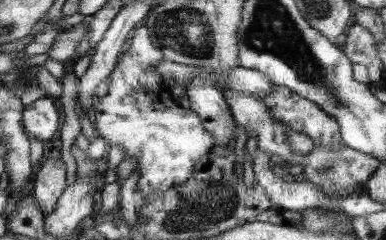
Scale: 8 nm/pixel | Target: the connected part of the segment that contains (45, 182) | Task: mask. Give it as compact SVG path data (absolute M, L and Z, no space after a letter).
M47 158L35 177L33 197L46 216L54 211L68 186L66 166L61 158Z

